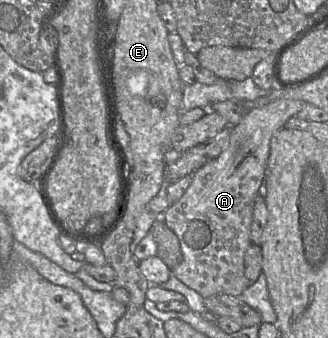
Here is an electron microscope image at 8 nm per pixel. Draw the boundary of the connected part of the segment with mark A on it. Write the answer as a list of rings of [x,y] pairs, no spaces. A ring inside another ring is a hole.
[[[277,99],[264,106],[248,110],[239,124],[231,126],[227,148],[214,160],[208,162],[192,175],[192,181],[183,196],[160,217],[178,237],[182,261],[172,274],[203,298],[226,294],[239,297],[249,287],[244,274],[244,256],[252,244],[250,226],[253,207],[260,187],[264,184],[266,166],[273,134],[284,128],[285,123],[307,104],[301,100]]]

